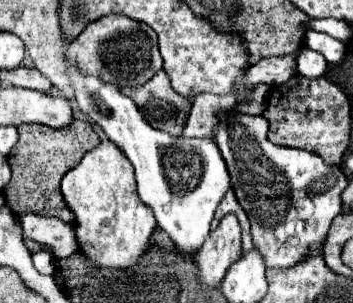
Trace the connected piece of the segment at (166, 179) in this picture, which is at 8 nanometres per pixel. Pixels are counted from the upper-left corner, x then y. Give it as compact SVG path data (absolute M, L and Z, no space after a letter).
M62 33L66 73L80 111L88 115L96 125L100 125L108 139L116 143L130 159L136 169L138 195L154 211L158 227L162 227L184 253L194 255L210 233L210 221L214 219L218 203L232 187L222 153L212 139L186 139L182 135L172 137L150 127L150 123L142 119L136 103L122 95L118 87L114 87L112 83L102 83L102 79L98 79L96 75L82 75L82 71L78 71L78 65L66 59L70 43L72 39Z

